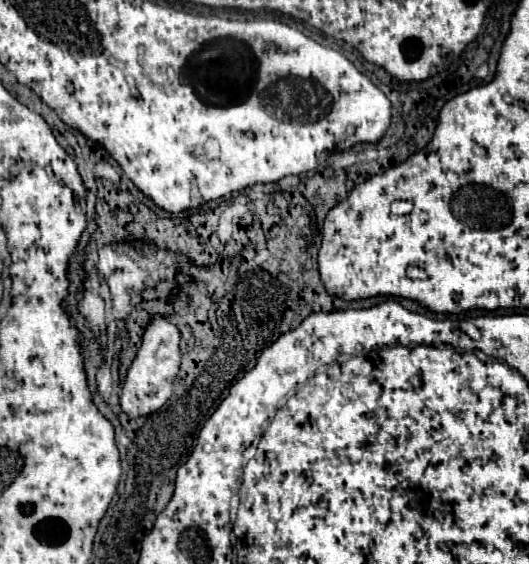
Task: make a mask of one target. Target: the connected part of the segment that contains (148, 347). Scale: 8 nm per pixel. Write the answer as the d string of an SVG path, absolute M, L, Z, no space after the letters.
M154 314L150 318L148 326L144 328L142 346L136 354L136 360L130 364L130 368L126 372L126 380L122 384L120 404L122 404L122 410L128 416L136 418L136 416L152 414L158 408L162 408L162 404L166 404L166 400L170 398L174 380L178 376L178 368L180 368L180 362L182 362L180 338L182 336L178 332L178 328L166 316Z

